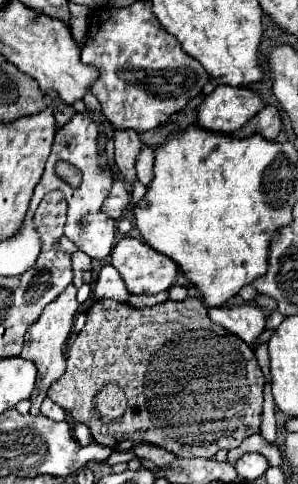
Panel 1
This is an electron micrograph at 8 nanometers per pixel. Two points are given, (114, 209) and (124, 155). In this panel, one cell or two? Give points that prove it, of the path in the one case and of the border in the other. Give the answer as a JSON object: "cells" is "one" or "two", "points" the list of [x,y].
{"cells":"two","points":[[113,169],[116,170],[118,176],[120,176],[120,178],[122,178],[122,180],[124,180],[126,184],[130,185]]}

